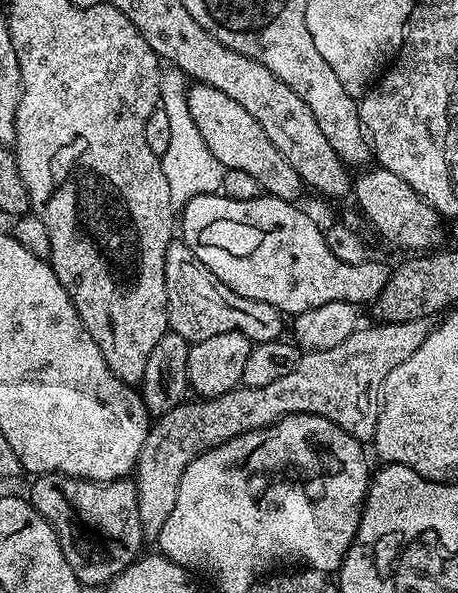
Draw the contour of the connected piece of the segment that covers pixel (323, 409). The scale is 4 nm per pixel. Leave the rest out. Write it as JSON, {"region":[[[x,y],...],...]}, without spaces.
{"region":[[[431,318],[391,323],[380,321],[377,327],[361,326],[342,345],[334,345],[334,349],[322,349],[301,354],[298,365],[286,373],[279,381],[262,387],[245,387],[237,385],[217,399],[201,398],[200,403],[185,401],[159,416],[149,426],[148,436],[142,445],[142,453],[134,468],[134,482],[138,497],[138,521],[142,521],[145,536],[159,536],[162,525],[166,525],[166,517],[174,509],[174,501],[178,501],[178,485],[186,465],[194,461],[202,453],[212,447],[221,447],[226,441],[241,435],[243,431],[257,431],[269,427],[287,415],[317,415],[339,423],[342,430],[361,441],[372,441],[376,437],[376,422],[380,416],[380,397],[384,390],[386,377],[390,377],[393,369],[398,369],[422,341],[432,332],[434,323]]]}

